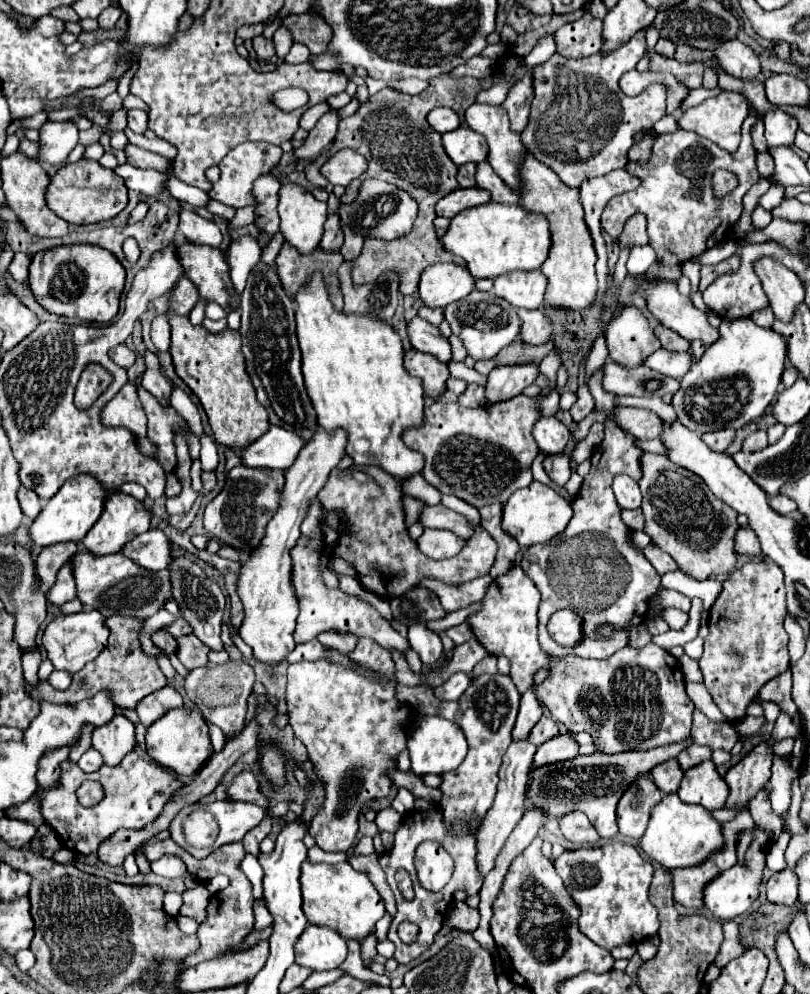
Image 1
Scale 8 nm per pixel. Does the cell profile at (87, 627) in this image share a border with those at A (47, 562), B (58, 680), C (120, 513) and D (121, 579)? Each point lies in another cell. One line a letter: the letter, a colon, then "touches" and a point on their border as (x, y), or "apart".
A: apart
B: touches (63, 670)
C: apart
D: touches (97, 611)

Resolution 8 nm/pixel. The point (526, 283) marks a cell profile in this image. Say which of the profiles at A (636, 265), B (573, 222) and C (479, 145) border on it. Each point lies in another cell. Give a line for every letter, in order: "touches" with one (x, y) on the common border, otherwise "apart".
A: apart
B: touches (546, 286)
C: apart

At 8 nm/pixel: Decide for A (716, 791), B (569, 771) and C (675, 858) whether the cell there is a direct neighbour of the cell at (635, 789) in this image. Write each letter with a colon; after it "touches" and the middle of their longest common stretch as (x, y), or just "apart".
A: apart
B: touches (619, 800)
C: touches (649, 816)

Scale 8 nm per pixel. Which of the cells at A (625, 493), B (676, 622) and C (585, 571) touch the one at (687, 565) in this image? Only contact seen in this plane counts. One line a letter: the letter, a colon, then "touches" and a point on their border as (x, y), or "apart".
A: touches (641, 493)
B: apart
C: touches (642, 467)

